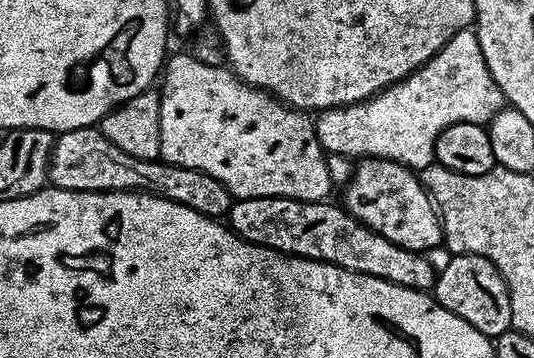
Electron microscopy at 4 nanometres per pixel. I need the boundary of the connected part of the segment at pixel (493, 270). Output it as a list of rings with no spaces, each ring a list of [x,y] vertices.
[[[452,254],[447,257],[444,268],[439,269],[436,277],[434,295],[436,300],[450,314],[458,314],[458,318],[466,318],[474,330],[482,330],[482,334],[493,338],[502,335],[512,328],[510,314],[510,290],[494,262],[490,258],[482,258],[478,254]]]

